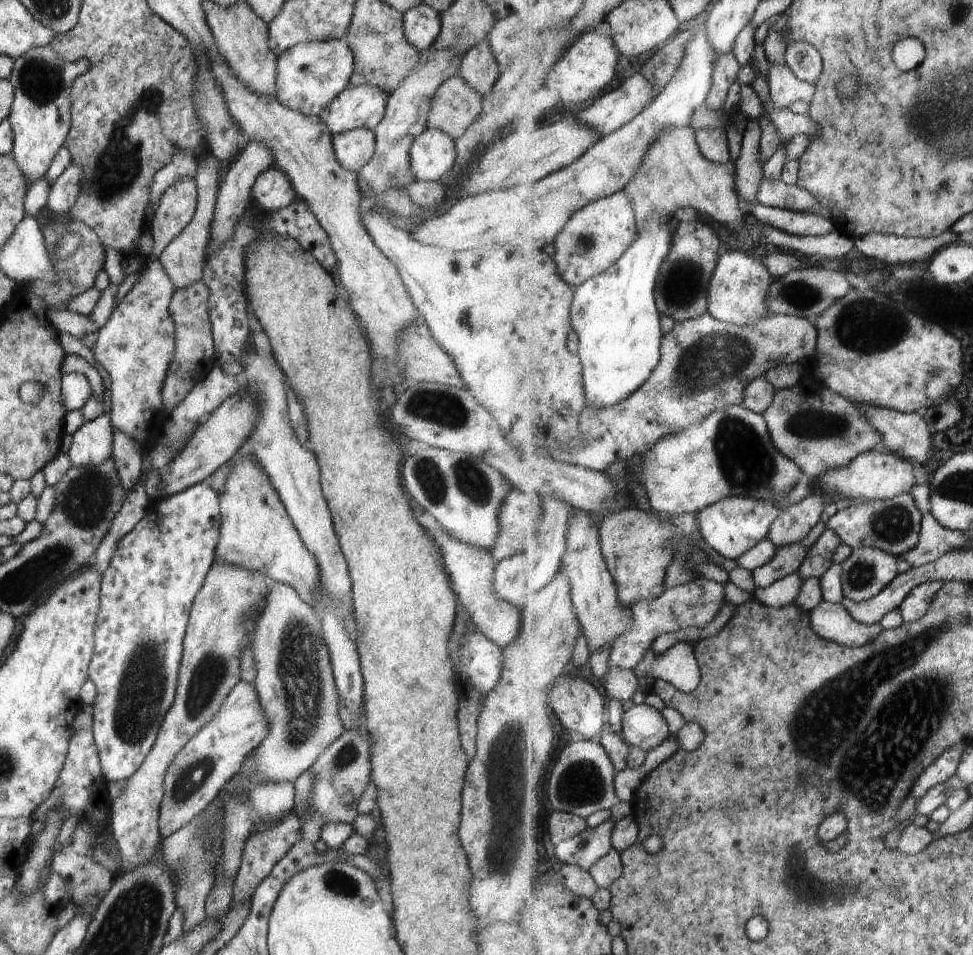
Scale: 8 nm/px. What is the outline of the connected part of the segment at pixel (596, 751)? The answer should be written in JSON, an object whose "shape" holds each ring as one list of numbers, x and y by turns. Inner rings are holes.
{"shape":[[586,738,572,742,564,748,564,752,558,752,556,762,553,761,547,780,546,808,586,818,601,810,611,810,612,806,622,802,616,790,617,776,616,766,600,739]]}

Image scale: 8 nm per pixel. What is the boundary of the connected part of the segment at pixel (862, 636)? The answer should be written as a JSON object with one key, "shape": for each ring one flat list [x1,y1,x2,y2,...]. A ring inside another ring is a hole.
{"shape":[[826,599,811,611,811,615,814,616,814,632,818,632,818,636,850,648,870,644,885,630,882,623,869,625,858,622,844,603]]}

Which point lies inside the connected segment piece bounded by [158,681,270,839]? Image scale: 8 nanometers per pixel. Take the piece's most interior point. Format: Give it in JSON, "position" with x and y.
{"position":[198,772]}

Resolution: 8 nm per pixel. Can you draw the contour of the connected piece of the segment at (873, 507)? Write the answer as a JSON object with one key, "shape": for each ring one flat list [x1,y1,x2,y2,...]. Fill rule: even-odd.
{"shape":[[906,492,894,499,870,501,858,506,843,508,828,527,840,534,844,543,852,548,881,548,890,554,902,556,914,550,921,541,921,530,925,513,918,508,912,494]]}

